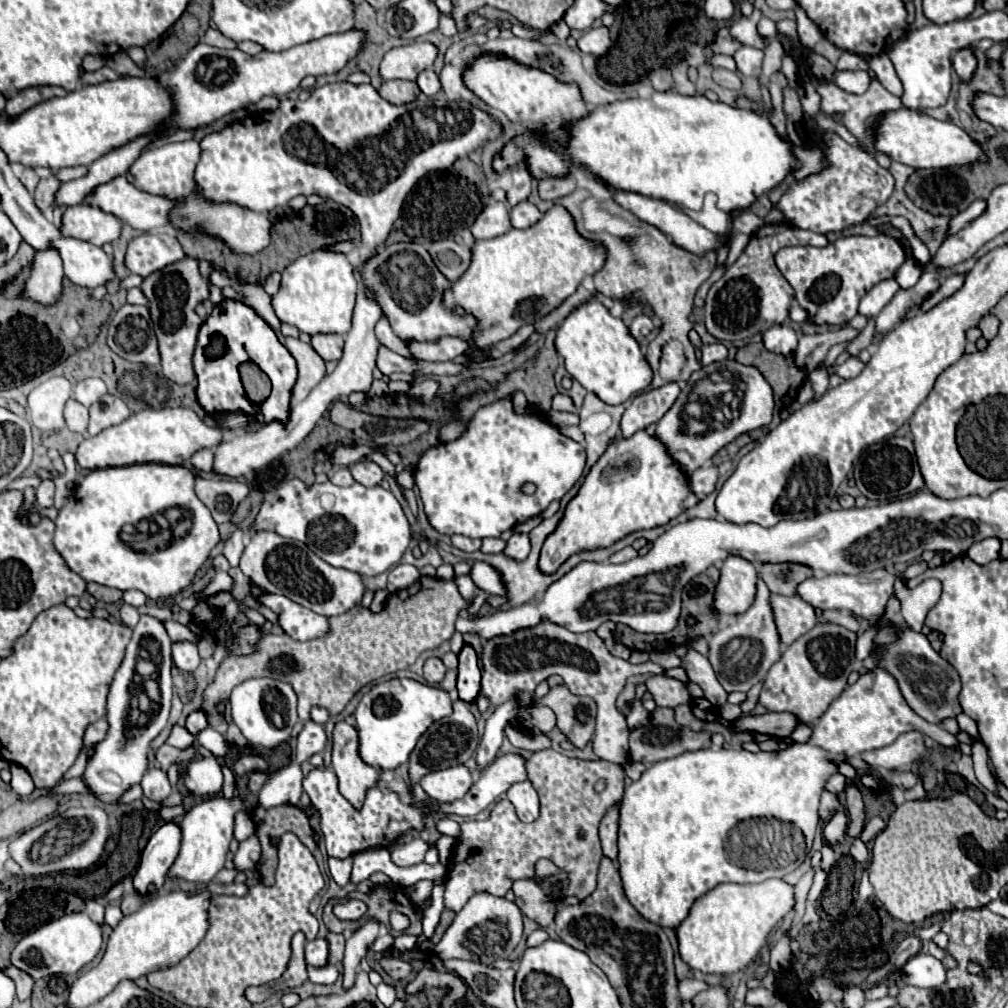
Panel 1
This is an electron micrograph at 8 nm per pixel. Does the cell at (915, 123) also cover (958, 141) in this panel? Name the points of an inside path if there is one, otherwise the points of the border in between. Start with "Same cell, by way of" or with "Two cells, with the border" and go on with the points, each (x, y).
Same cell, by way of (936, 135)

